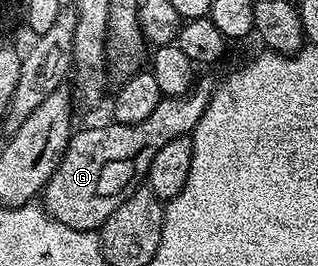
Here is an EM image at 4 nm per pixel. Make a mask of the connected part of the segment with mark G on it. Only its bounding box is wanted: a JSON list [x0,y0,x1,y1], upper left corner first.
[43,83,210,230]

